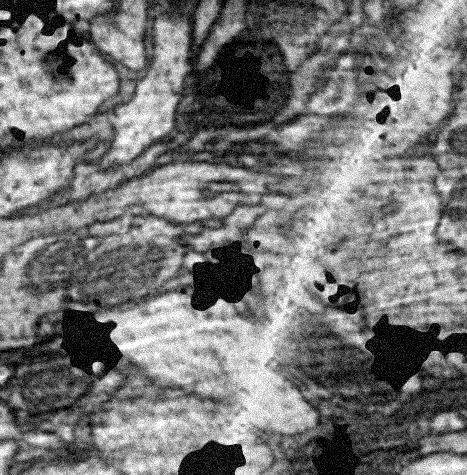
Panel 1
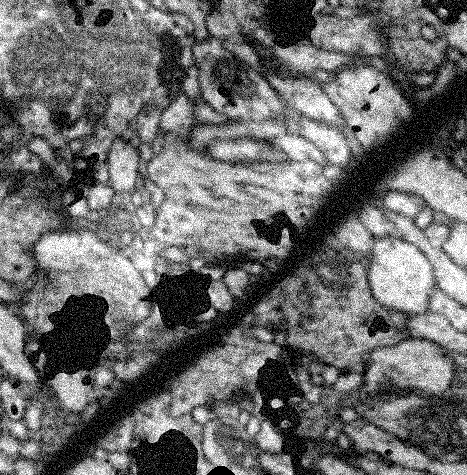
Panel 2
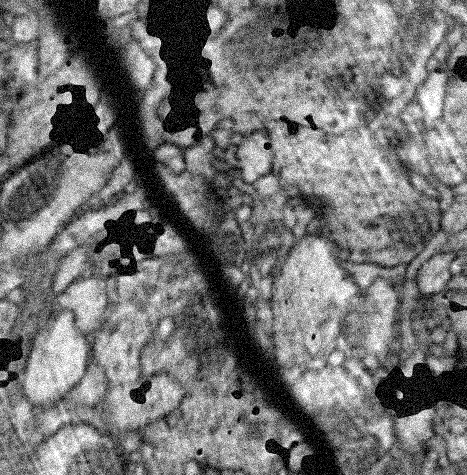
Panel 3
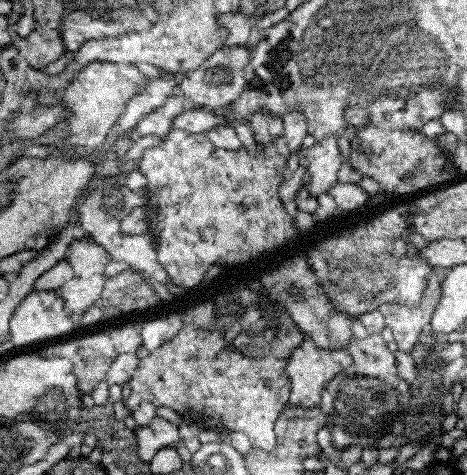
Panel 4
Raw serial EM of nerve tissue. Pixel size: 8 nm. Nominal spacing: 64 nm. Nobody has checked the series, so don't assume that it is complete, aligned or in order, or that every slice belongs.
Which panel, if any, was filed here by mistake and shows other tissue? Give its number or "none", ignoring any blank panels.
1

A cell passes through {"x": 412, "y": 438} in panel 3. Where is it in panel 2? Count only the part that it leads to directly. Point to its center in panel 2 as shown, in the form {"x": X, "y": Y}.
{"x": 6, "y": 335}

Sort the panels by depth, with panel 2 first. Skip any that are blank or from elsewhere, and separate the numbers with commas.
2, 4, 3

